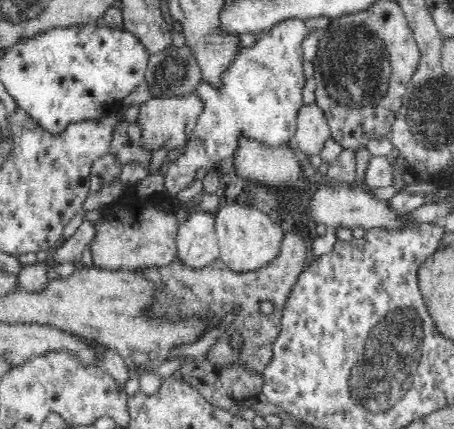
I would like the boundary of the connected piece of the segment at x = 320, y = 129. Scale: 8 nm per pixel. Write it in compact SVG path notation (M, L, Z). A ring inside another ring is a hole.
M302 106L297 115L294 146L305 160L318 155L331 137L331 130L328 117L320 106Z

